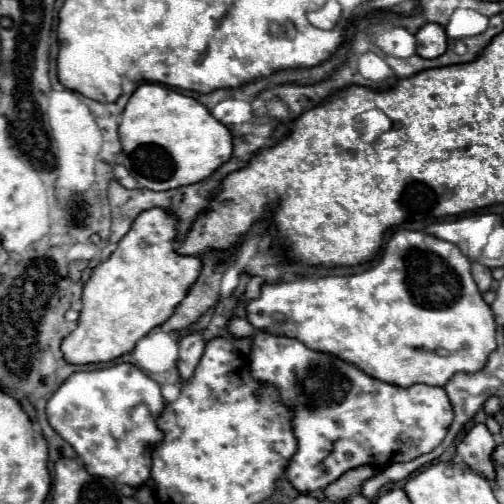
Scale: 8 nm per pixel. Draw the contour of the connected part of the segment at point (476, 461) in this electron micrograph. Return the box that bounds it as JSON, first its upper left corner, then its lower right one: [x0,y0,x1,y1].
[456,424,498,482]

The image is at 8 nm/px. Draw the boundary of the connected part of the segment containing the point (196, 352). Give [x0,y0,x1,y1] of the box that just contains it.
[178,332,204,382]

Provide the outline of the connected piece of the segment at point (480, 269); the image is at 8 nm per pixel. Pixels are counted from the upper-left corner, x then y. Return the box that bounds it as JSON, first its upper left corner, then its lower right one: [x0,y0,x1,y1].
[472,262,492,292]

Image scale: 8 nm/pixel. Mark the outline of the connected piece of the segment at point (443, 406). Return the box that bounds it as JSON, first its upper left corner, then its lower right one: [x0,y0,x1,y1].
[250,332,454,494]

